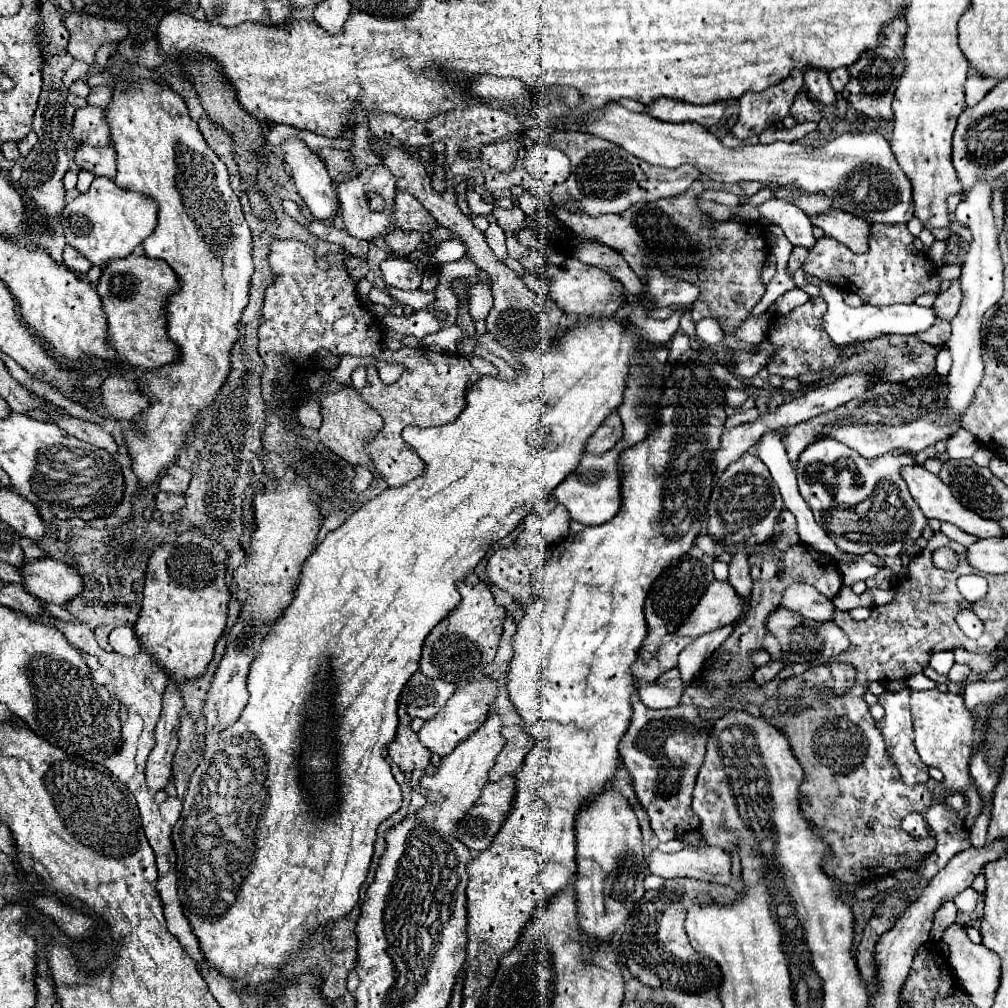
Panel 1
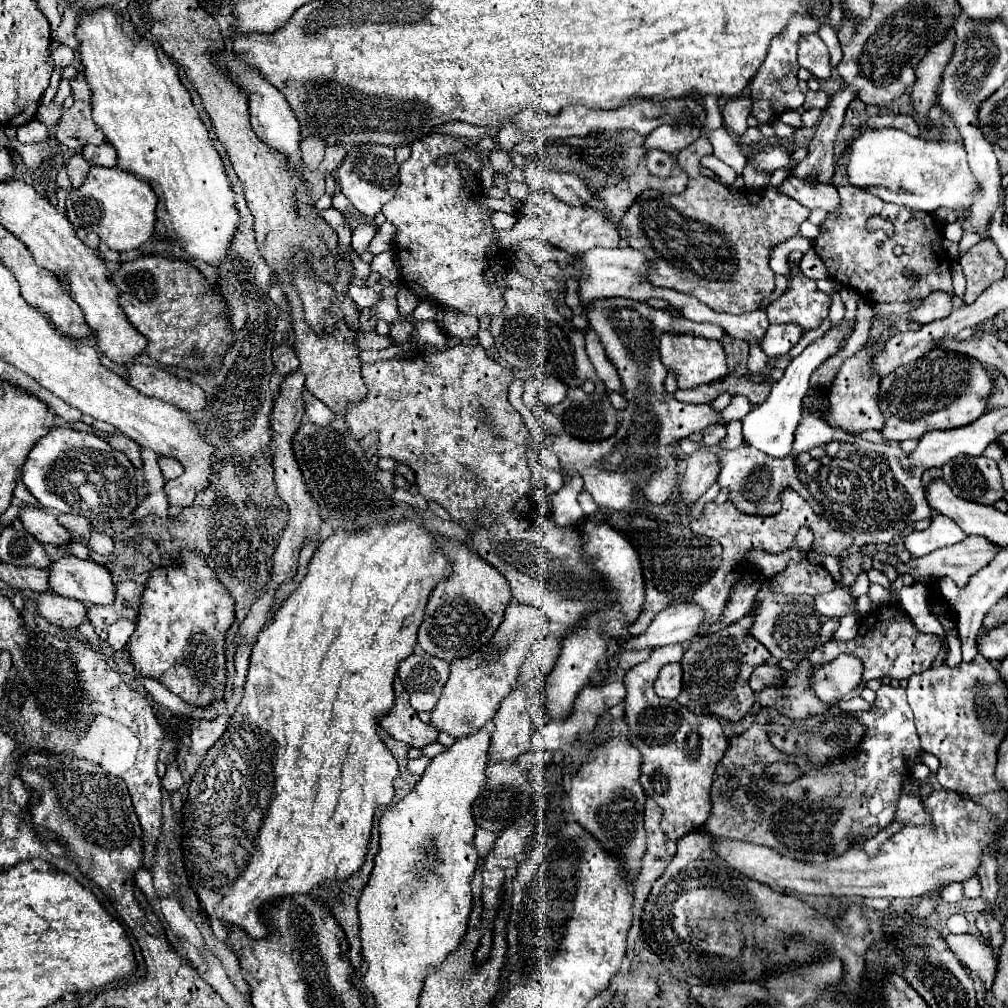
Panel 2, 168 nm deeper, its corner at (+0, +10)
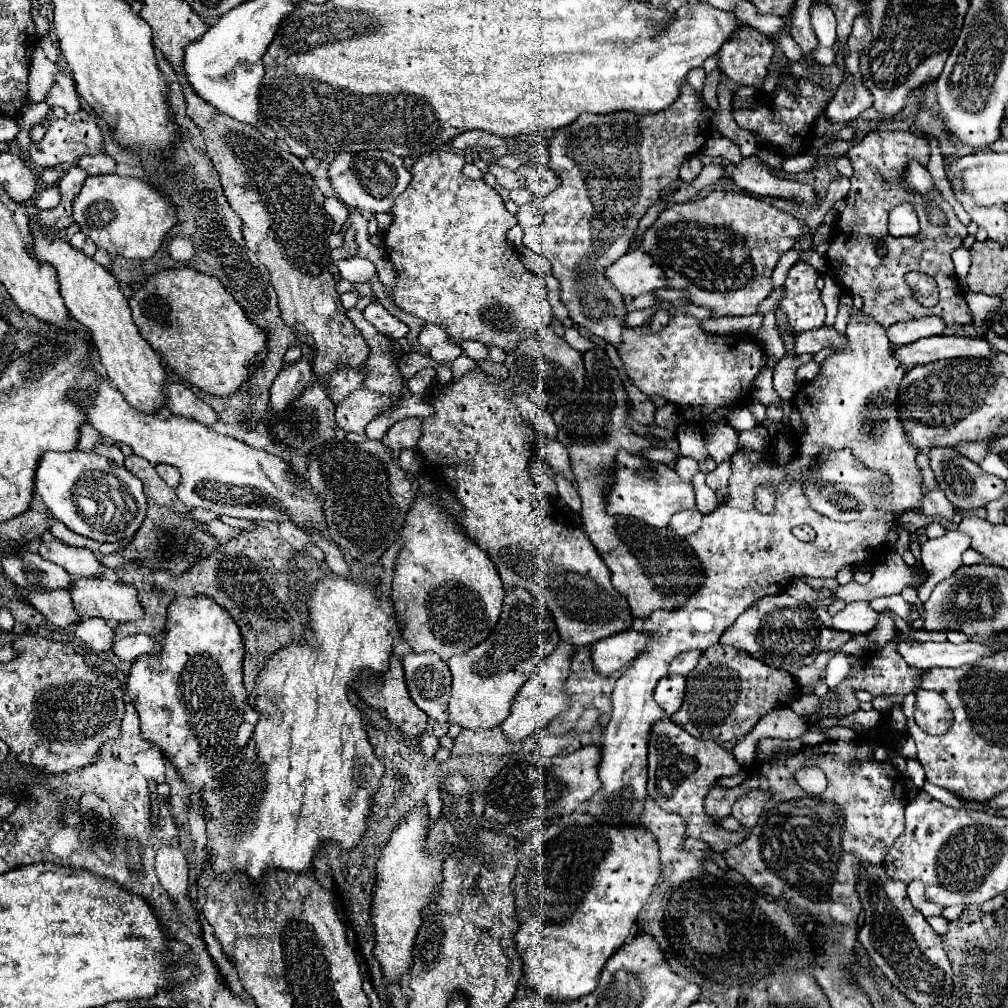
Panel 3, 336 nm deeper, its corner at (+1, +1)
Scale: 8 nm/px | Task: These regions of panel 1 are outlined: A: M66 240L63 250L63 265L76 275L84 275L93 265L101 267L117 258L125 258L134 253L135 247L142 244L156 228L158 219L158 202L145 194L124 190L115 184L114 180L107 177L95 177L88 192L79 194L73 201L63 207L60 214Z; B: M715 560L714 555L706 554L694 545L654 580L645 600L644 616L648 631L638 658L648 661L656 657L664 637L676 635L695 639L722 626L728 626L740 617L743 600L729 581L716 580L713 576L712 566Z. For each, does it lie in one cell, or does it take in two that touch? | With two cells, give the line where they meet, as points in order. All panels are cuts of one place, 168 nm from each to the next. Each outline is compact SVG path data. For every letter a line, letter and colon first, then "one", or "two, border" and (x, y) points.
A: two, border (66, 244), (74, 246), (94, 264)
B: two, border (715, 578), (692, 607), (687, 617), (676, 628), (674, 634)

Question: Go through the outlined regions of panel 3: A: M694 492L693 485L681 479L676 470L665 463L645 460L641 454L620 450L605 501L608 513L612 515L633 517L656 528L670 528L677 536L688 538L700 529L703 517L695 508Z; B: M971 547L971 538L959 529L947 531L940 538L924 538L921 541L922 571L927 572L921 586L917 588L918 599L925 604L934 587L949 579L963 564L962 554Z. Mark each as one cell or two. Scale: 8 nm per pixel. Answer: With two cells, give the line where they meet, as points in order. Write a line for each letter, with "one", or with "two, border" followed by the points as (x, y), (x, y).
A: two, border (694, 508), (677, 511), (670, 518), (669, 527)
B: one

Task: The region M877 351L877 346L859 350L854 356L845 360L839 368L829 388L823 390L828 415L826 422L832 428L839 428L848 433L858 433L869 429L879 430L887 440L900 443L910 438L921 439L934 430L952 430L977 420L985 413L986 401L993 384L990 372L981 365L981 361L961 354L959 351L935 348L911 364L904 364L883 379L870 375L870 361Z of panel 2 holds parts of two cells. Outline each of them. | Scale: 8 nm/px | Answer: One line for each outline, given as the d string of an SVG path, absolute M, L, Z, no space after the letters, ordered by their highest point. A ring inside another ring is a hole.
M870 346L859 350L854 356L845 360L839 368L829 388L823 390L828 415L826 422L832 428L839 428L848 433L858 433L869 429L879 430L884 425L885 418L878 405L880 379L870 375L870 361L877 351L877 346Z
M935 348L911 364L904 364L895 372L880 379L878 405L885 421L880 429L881 436L887 440L900 443L910 438L921 439L934 430L952 430L977 420L985 413L986 401L993 384L990 372L981 365L981 361L961 354L959 351Z

